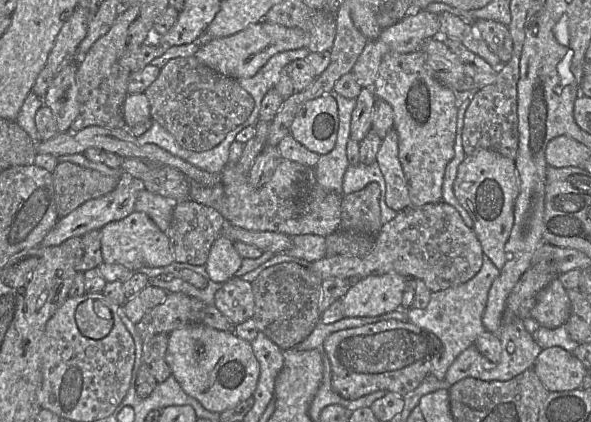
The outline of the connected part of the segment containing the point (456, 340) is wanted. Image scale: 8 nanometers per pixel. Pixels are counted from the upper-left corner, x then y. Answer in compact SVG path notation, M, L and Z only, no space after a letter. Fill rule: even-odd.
M484 254L480 271L466 283L442 291L430 291L430 301L423 309L407 308L408 322L433 333L442 342L443 353L430 372L438 380L444 380L448 367L486 330L482 323L482 316L489 290L499 274L500 270Z

